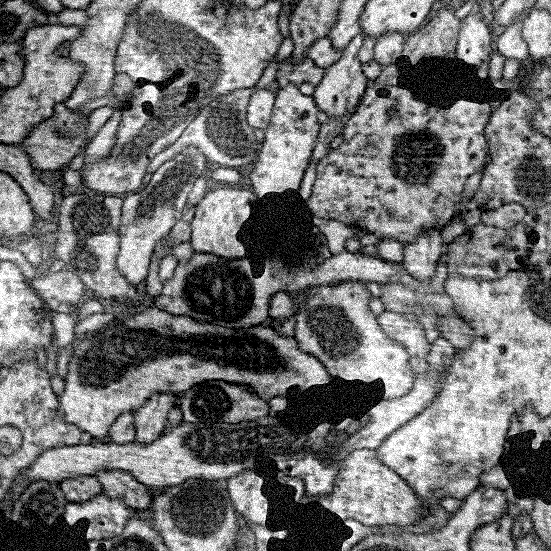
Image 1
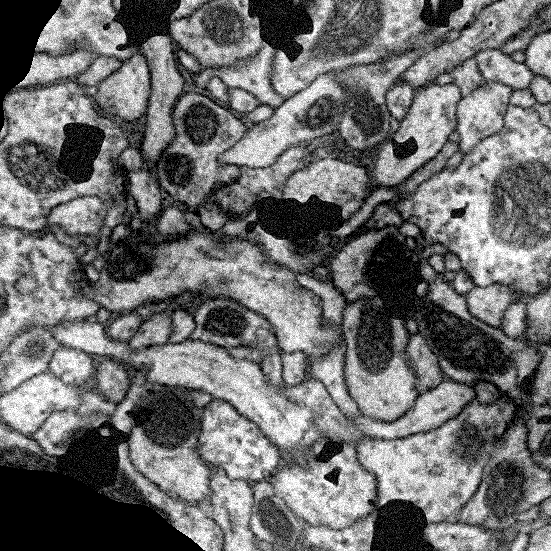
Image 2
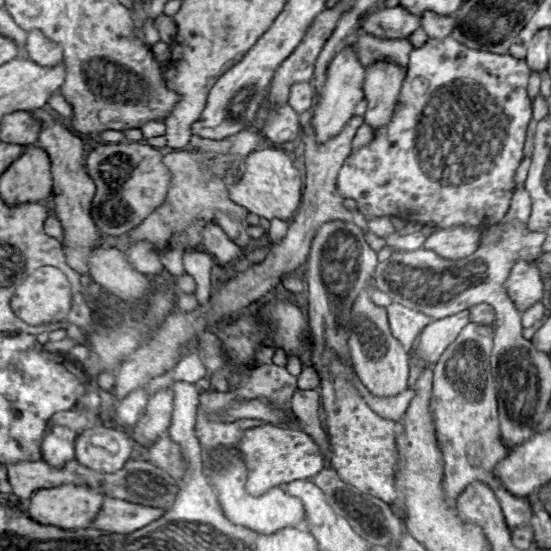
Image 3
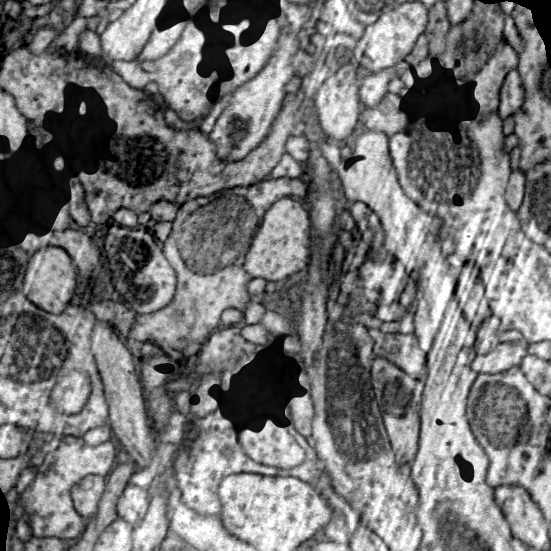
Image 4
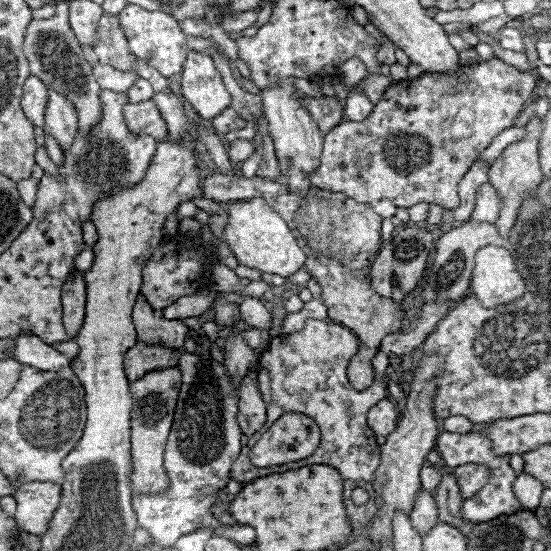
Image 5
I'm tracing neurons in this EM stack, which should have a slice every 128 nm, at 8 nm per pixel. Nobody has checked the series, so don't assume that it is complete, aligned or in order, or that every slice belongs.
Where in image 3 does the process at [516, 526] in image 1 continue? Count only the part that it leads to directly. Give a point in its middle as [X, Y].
[522, 537]

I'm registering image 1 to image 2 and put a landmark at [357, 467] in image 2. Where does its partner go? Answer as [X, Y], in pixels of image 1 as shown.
[371, 459]

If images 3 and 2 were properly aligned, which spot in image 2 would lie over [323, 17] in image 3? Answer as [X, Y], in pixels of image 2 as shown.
[448, 45]

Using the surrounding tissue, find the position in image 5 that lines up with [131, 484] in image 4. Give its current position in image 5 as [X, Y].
[421, 477]

